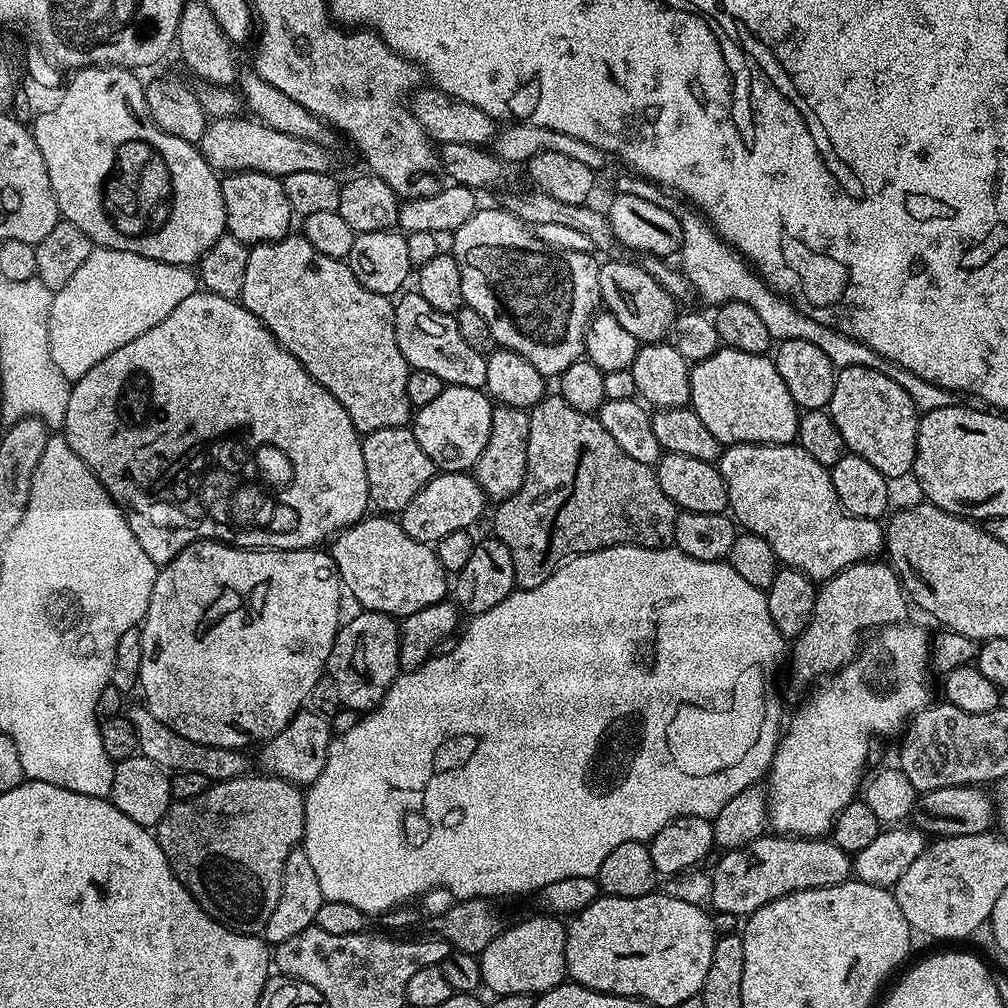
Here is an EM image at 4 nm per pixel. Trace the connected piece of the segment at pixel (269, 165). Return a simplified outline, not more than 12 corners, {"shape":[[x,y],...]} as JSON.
{"shape":[[255,118],[212,120],[198,147],[217,173],[333,171],[323,143]]}

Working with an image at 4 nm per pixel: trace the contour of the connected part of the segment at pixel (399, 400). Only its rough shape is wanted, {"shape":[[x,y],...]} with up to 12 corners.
{"shape":[[303,234],[249,247],[239,303],[350,414],[414,409],[393,301]]}

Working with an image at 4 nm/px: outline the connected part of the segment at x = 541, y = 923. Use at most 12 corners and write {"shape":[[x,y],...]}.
{"shape":[[539,914],[480,953],[493,997],[565,983],[566,924]]}

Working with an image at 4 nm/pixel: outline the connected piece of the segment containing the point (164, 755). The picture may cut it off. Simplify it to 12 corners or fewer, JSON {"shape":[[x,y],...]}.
{"shape":[[127,709],[139,755],[171,774],[210,782],[249,771],[239,748],[206,746]]}

